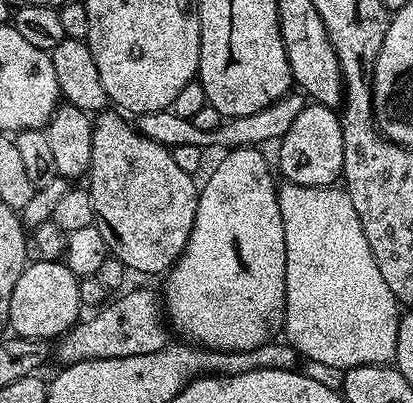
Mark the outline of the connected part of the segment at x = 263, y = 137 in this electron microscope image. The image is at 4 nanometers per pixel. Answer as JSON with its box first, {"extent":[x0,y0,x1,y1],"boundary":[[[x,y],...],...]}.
{"extent":[137,91,304,151],"boundary":[[[292,91],[271,103],[269,107],[263,107],[261,111],[253,111],[253,115],[226,118],[223,124],[217,127],[217,131],[201,131],[198,127],[193,127],[191,119],[181,119],[181,115],[171,112],[170,109],[162,109],[161,111],[140,114],[137,119],[137,128],[149,139],[153,139],[153,143],[161,143],[166,145],[168,149],[185,147],[186,145],[195,145],[204,151],[210,150],[210,145],[216,145],[219,151],[267,147],[270,141],[272,143],[282,141],[283,136],[289,131],[289,127],[293,127],[297,115],[301,115],[304,104],[304,94]]]}

